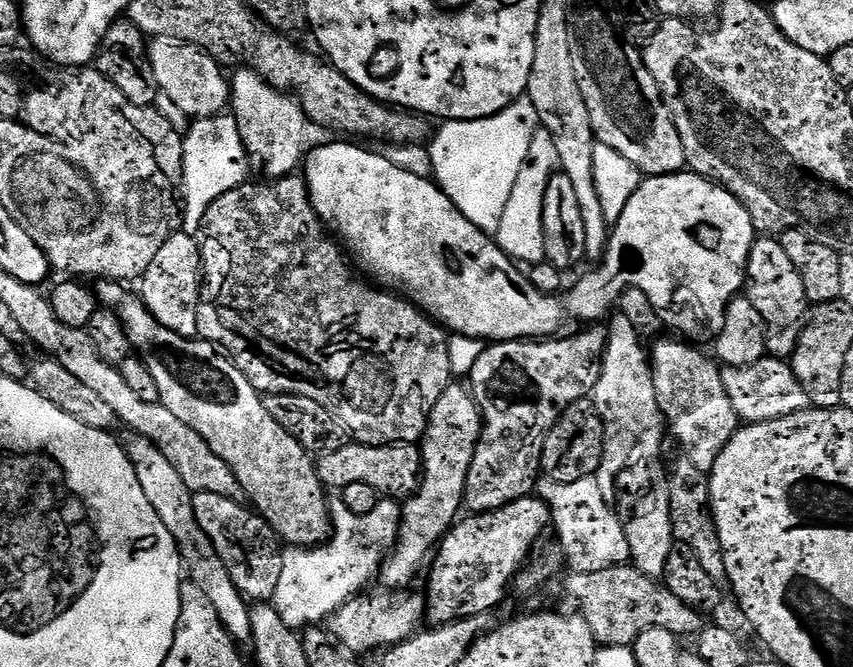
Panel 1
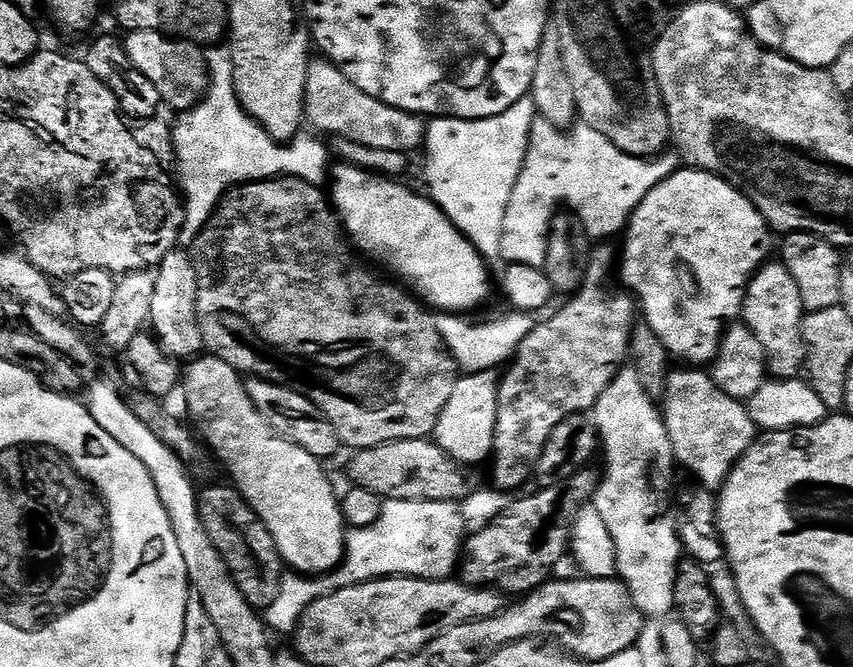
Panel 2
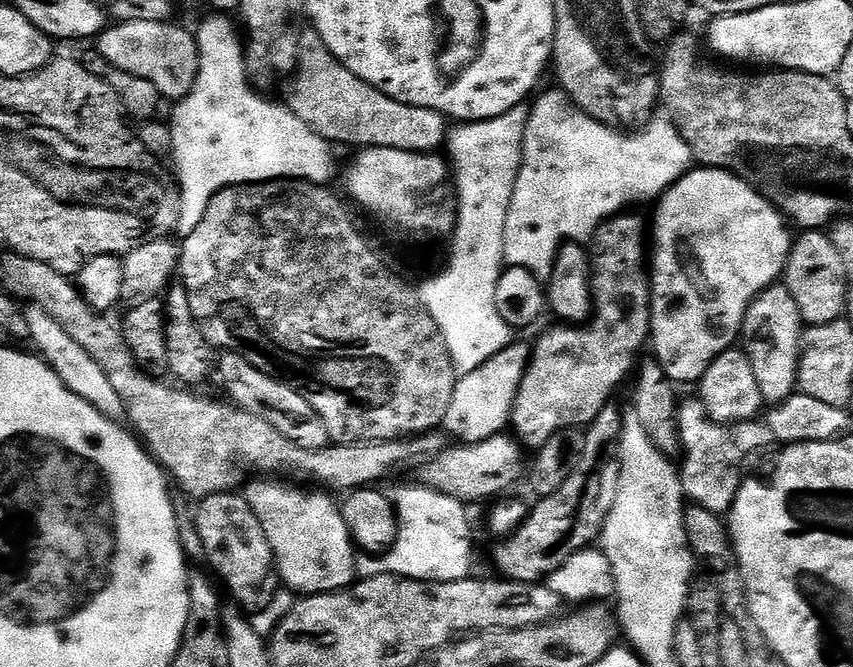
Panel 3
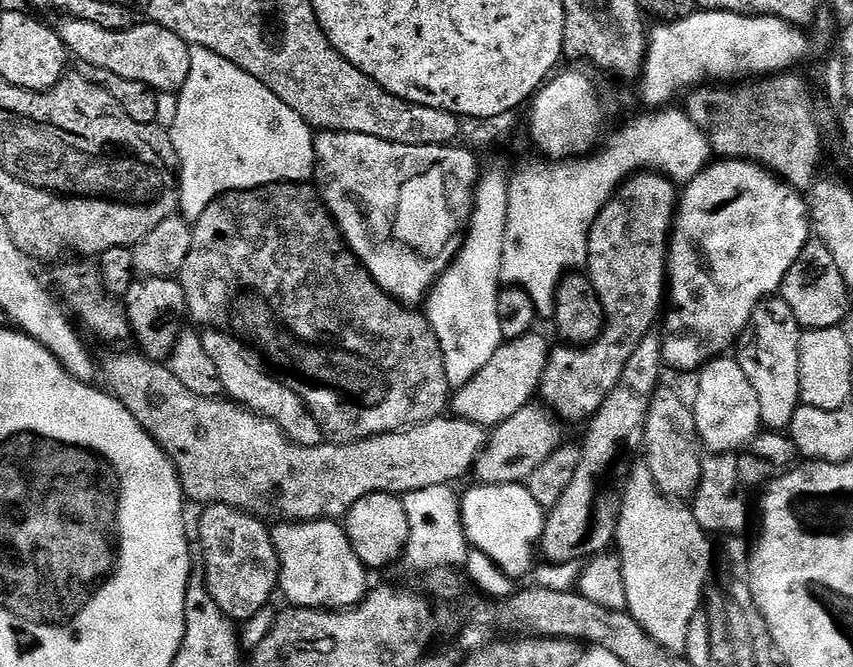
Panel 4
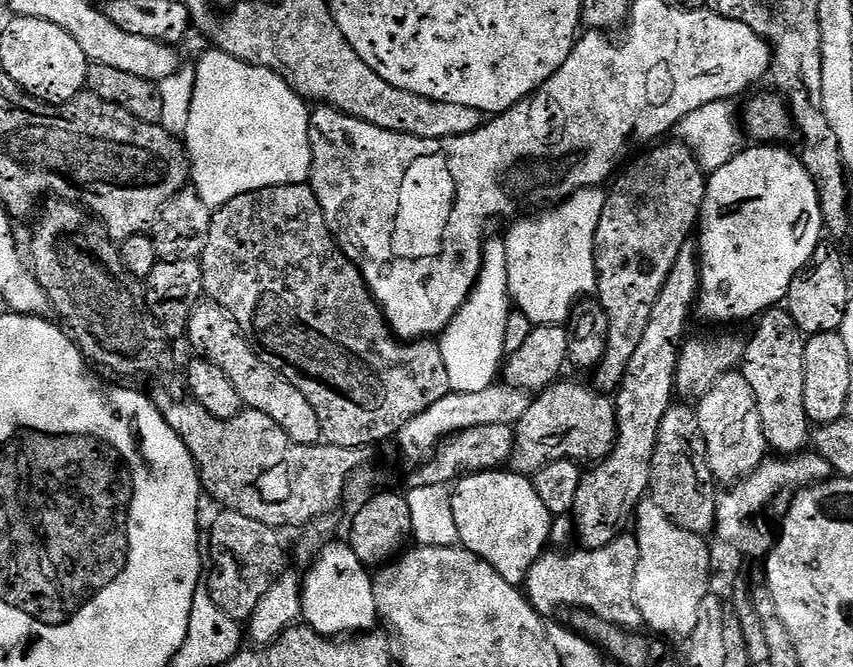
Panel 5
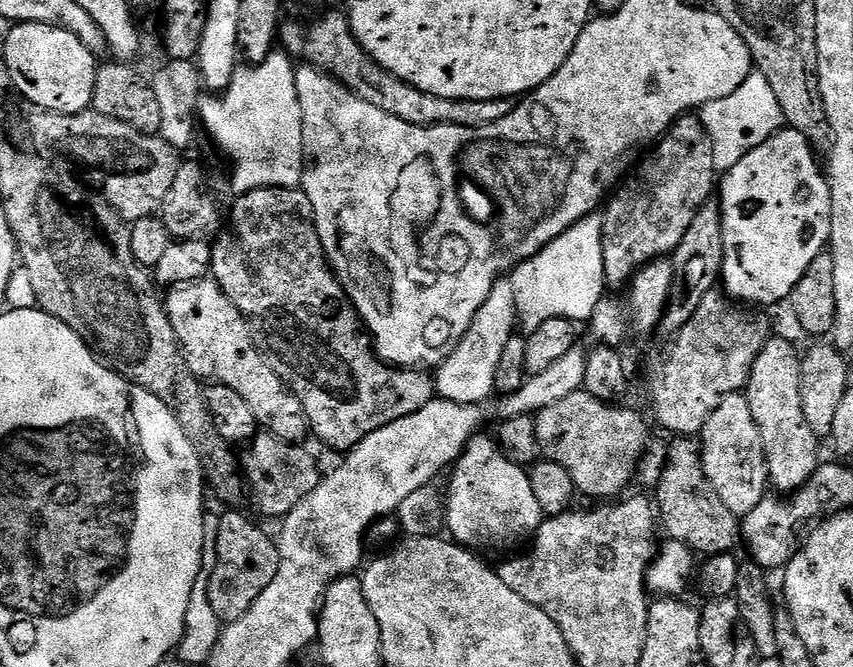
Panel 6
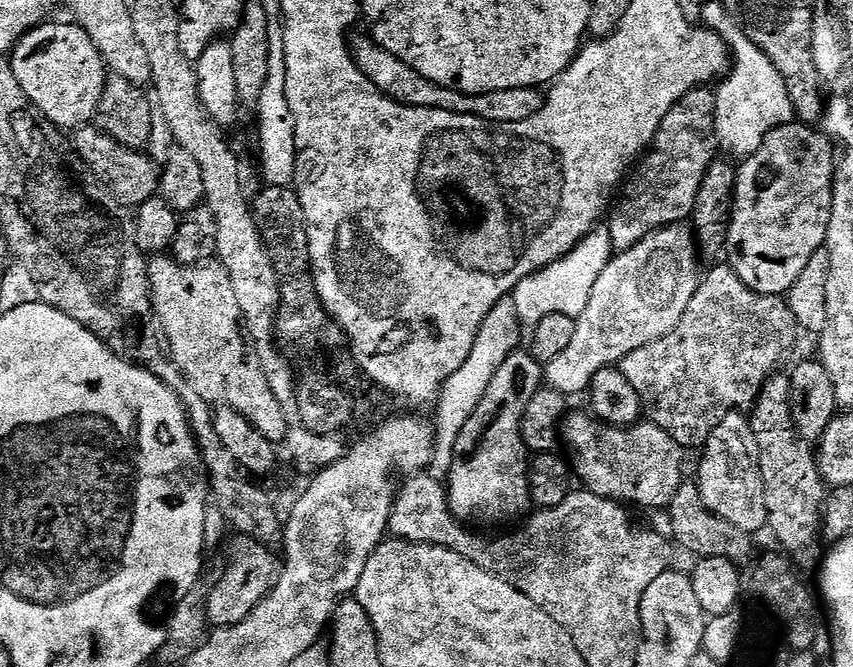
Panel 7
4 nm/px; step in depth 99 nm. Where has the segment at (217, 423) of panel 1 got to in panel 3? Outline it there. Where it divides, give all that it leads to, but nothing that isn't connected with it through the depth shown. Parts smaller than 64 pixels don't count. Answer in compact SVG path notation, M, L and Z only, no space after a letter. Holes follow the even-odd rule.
M280 478L253 480L256 481L249 483L242 495L258 522L262 522L262 530L266 530L283 587L296 594L313 596L338 592L354 583L358 576L358 549L342 518L340 504L323 491L307 492L304 489L307 487Z

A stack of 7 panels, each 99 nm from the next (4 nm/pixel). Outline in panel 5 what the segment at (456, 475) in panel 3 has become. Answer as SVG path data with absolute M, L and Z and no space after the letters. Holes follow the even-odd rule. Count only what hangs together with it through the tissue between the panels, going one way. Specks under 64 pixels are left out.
M564 383L549 384L543 389L514 426L511 471L531 474L559 460L599 462L616 447L615 403L591 387Z

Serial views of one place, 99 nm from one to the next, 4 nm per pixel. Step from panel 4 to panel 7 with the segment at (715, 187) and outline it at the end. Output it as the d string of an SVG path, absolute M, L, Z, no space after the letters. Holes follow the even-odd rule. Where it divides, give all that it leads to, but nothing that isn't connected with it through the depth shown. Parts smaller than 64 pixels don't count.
M793 122L776 128L758 146L753 156L739 165L736 173L736 201L728 231L727 263L763 296L784 296L806 270L806 262L825 247L832 205L832 141L815 127Z

